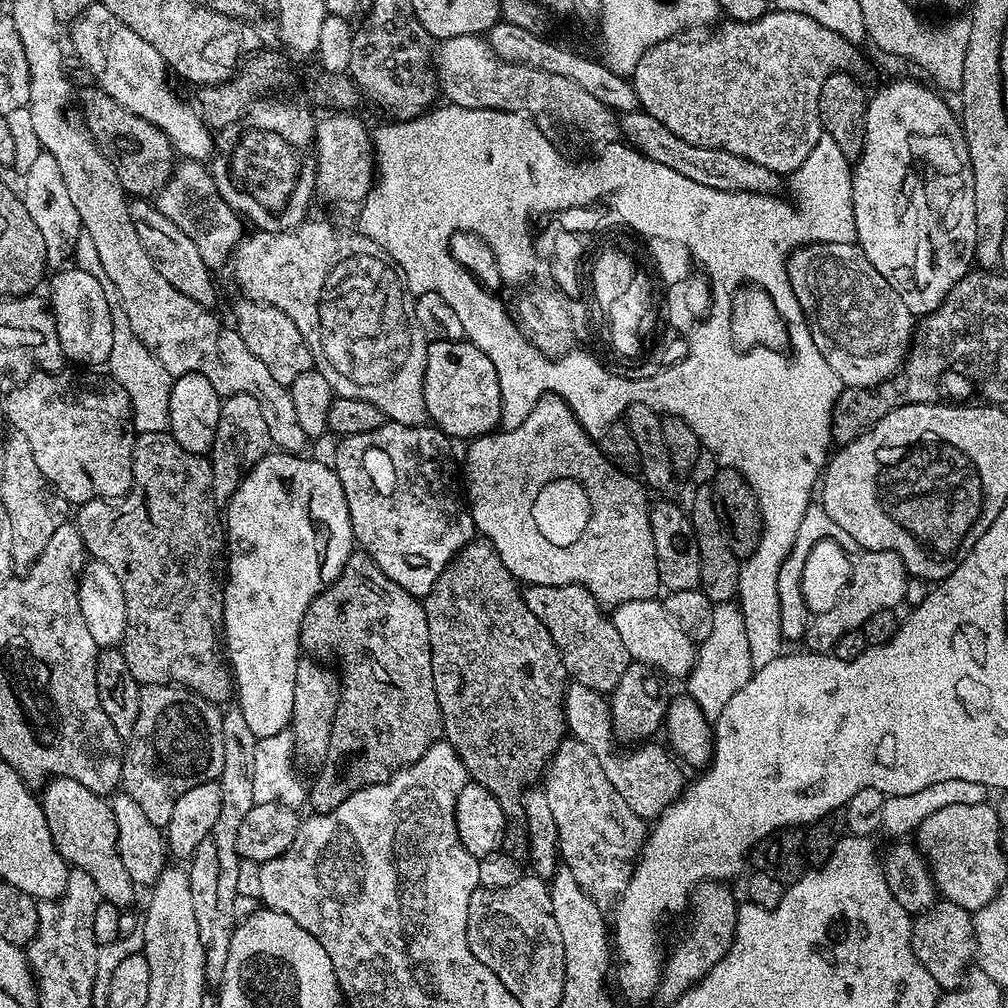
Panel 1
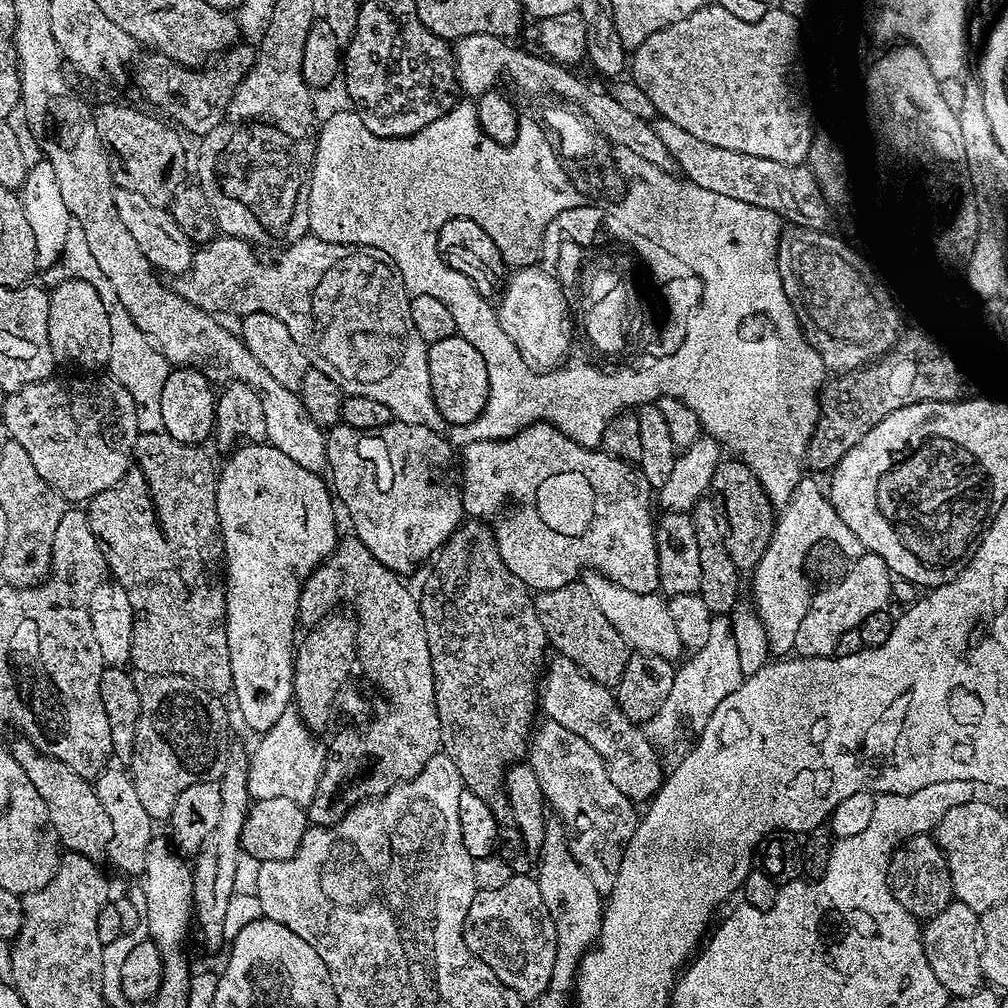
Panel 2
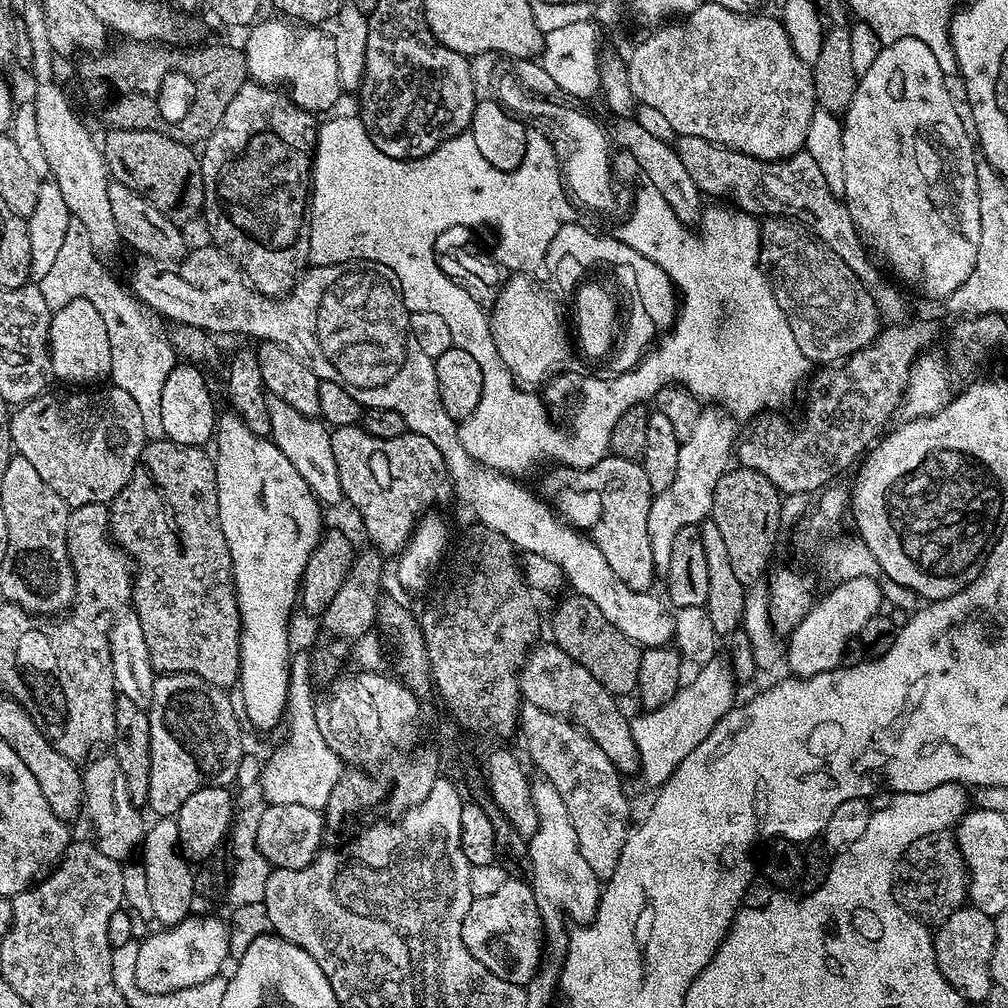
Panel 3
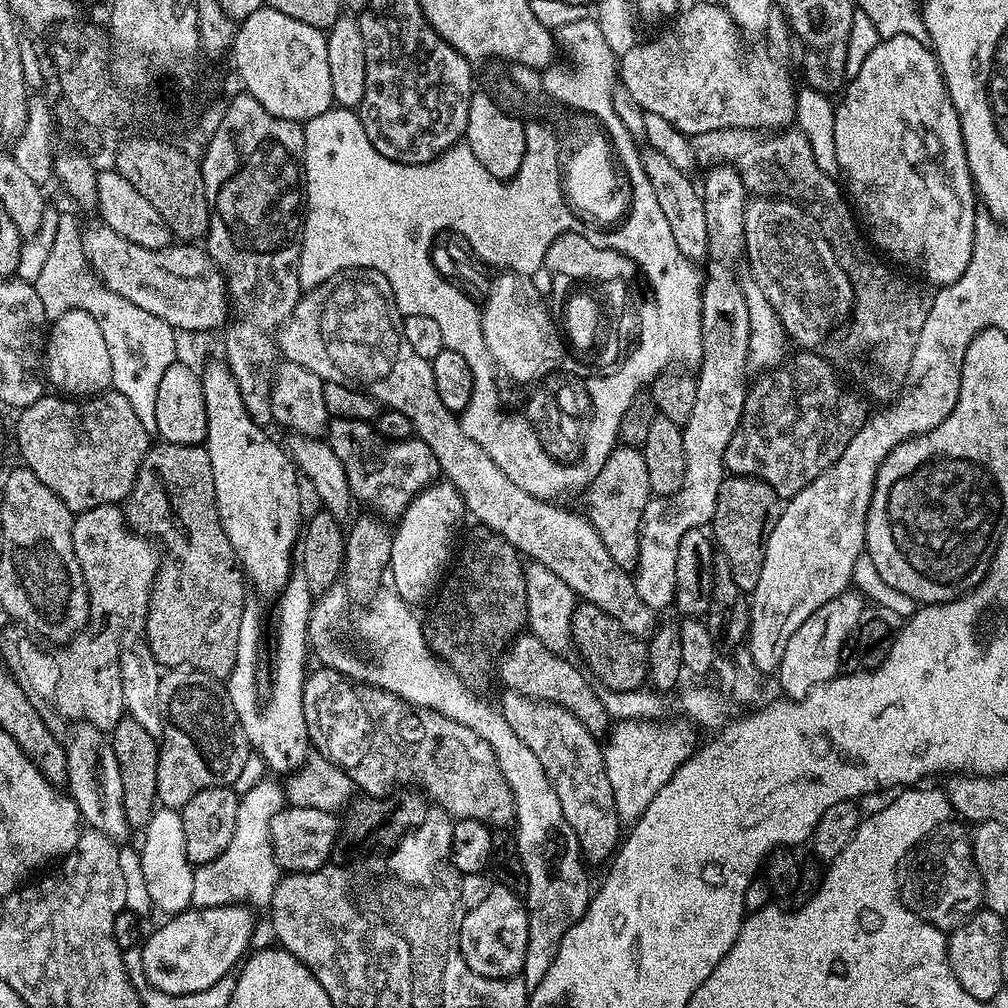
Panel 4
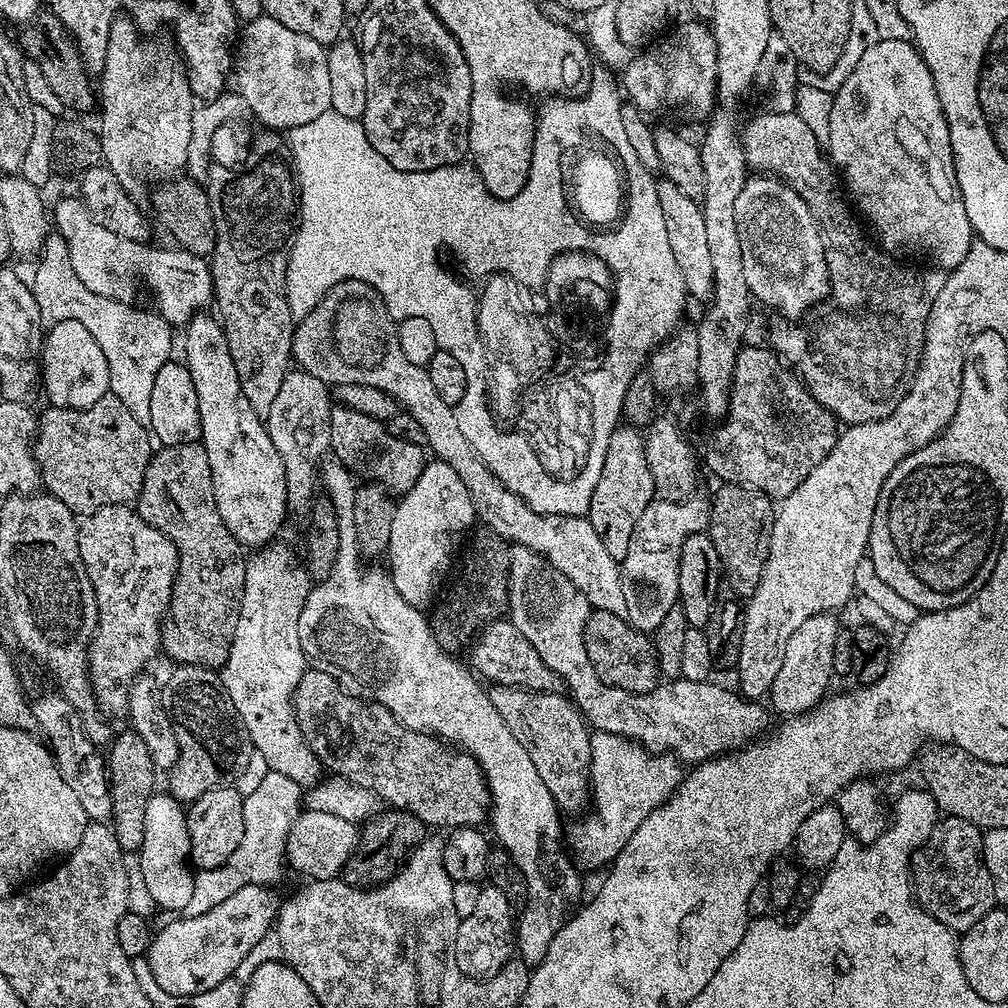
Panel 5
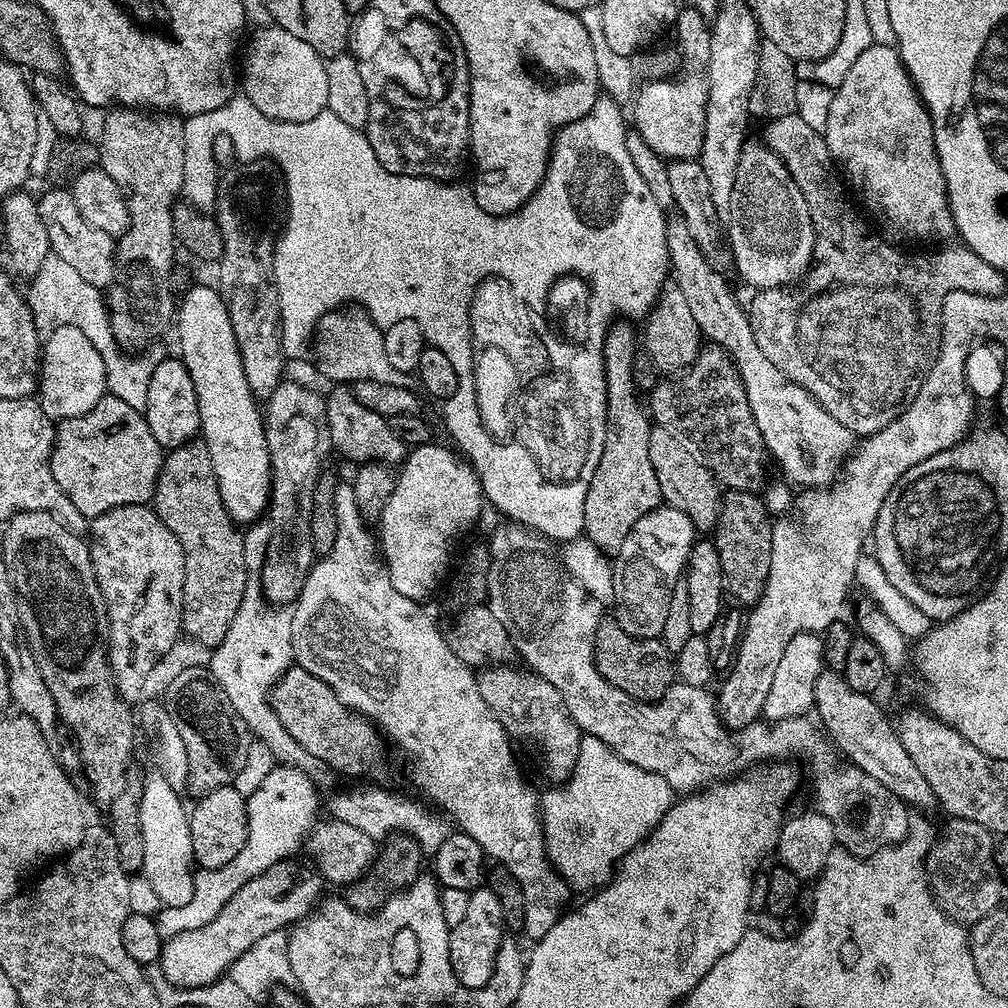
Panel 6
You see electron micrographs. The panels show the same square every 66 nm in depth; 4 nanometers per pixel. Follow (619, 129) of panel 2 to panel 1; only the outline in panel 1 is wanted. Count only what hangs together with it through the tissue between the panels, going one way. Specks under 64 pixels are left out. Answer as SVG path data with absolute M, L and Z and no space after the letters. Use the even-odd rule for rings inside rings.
M483 35L459 36L449 40L439 41L434 52L434 67L438 88L446 95L447 103L466 106L467 108L487 108L489 105L496 105L501 112L551 112L561 120L576 124L579 128L584 128L588 137L607 139L616 135L620 129L618 122L612 121L612 116L604 111L582 86L577 86L570 82L570 78L562 78L559 74L548 74L546 70L538 70L534 66L522 66L521 64L511 64L494 54L494 50L489 48L488 41Z

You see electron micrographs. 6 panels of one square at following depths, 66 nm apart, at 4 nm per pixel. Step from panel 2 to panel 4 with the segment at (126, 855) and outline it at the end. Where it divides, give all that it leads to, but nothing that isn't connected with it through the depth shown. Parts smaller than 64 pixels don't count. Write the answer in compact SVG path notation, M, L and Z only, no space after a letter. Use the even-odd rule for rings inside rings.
M76 722L71 725L72 733L64 744L66 754L67 795L78 806L80 819L93 832L101 832L111 840L124 842L130 835L126 812L122 810L122 770L118 758L114 758L114 746L109 733L93 724Z

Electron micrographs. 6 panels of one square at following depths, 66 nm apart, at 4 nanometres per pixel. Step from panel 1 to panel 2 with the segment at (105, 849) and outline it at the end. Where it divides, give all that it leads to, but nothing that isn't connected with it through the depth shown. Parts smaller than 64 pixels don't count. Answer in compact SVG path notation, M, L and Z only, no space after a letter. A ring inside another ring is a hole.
M16 738L10 744L10 751L14 762L26 770L26 778L38 790L38 798L46 802L46 814L50 814L50 822L56 831L56 839L67 851L77 852L91 858L107 853L108 843L112 837L110 817L98 802L93 781L86 776L78 775L66 762L58 762L53 756L42 754L28 740Z

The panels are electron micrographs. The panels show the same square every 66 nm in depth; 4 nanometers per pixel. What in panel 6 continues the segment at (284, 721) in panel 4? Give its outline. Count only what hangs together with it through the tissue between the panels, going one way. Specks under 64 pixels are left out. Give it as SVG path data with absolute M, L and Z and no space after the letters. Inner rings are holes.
M262 518L249 525L243 533L243 554L248 574L246 590L226 637L211 651L213 654L208 662L208 669L215 681L222 686L239 717L247 723L249 732L255 739L262 740L264 745L270 747L277 763L302 770L314 782L318 792L330 794L339 785L338 773L327 766L322 758L315 758L308 750L299 746L277 719L269 702L272 688L295 663L289 615L285 611L270 607L260 580L268 560L268 551L275 539L275 528L272 527L271 521Z

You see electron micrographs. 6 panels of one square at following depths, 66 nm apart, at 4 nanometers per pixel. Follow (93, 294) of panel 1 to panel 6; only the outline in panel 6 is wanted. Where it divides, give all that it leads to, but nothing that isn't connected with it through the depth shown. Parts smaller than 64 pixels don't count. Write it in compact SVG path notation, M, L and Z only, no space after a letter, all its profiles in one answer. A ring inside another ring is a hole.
M58 326L47 333L40 357L38 399L49 420L69 420L94 410L94 406L98 406L105 396L107 387L102 354L94 350L94 342L90 342L90 338L86 338L78 326Z

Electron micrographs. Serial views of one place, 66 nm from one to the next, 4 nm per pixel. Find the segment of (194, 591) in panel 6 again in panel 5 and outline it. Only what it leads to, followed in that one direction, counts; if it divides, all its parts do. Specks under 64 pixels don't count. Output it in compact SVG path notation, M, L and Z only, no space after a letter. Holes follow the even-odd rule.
M197 442L195 444L164 446L159 450L153 451L152 460L146 468L146 478L142 484L142 490L134 501L134 507L140 517L146 522L150 522L150 526L162 530L162 534L166 534L170 538L170 542L174 542L176 553L180 559L176 567L176 581L172 587L172 601L168 603L168 615L164 623L160 626L160 646L163 655L166 654L170 659L176 660L172 662L180 666L197 664L203 668L220 670L227 660L227 655L230 654L231 642L234 640L234 630L238 623L239 608L242 606L243 582L245 581L247 562L245 549L234 538L234 534L230 534L230 530L226 530L226 522L222 522L222 514L218 514L218 506L214 502L214 482L210 474L210 458L203 443Z

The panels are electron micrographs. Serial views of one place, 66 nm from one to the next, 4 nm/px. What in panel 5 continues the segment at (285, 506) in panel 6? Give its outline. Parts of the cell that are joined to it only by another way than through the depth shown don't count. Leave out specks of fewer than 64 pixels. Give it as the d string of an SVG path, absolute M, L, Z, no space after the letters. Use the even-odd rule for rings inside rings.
M289 370L286 378L282 378L282 390L278 390L274 406L270 406L266 427L270 442L274 442L274 450L278 450L286 466L289 513L307 513L317 495L318 465L329 455L332 446L330 414L333 407L329 385L324 384L322 378L299 370Z

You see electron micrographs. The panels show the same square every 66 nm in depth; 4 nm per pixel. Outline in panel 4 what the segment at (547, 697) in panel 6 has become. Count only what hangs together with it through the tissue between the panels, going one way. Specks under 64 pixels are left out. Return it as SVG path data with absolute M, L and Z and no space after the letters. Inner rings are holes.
M505 691L503 695L498 700L500 713L510 722L510 730L514 730L514 734L530 746L538 762L542 762L542 770L546 770L546 778L550 778L558 802L562 802L562 814L566 814L566 822L570 822L578 838L583 859L611 861L622 840L622 821L614 808L610 782L606 778L601 741L562 706L517 692Z

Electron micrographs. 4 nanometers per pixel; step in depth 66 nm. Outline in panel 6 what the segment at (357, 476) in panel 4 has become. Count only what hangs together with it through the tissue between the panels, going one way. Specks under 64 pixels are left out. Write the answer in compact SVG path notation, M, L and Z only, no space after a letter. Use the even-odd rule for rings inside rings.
M332 386L329 388L332 389L326 392L324 405L326 406L326 422L330 426L333 449L337 453L340 451L346 459L353 460L353 465L356 466L361 464L399 465L405 459L406 445L402 442L402 438L395 436L394 430L390 430L388 417L382 414L374 414L374 410L366 410L366 406L362 406L362 402L358 402L358 398L354 398L351 387Z

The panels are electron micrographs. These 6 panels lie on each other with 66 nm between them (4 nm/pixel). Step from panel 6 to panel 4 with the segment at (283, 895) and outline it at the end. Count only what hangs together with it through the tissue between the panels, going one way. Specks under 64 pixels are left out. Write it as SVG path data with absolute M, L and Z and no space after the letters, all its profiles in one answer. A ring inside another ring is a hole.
M227 904L169 915L165 919L168 921L154 929L152 937L147 937L140 948L148 985L171 996L210 990L218 978L229 976L245 959L248 943L256 932L252 912L251 907L242 904Z

